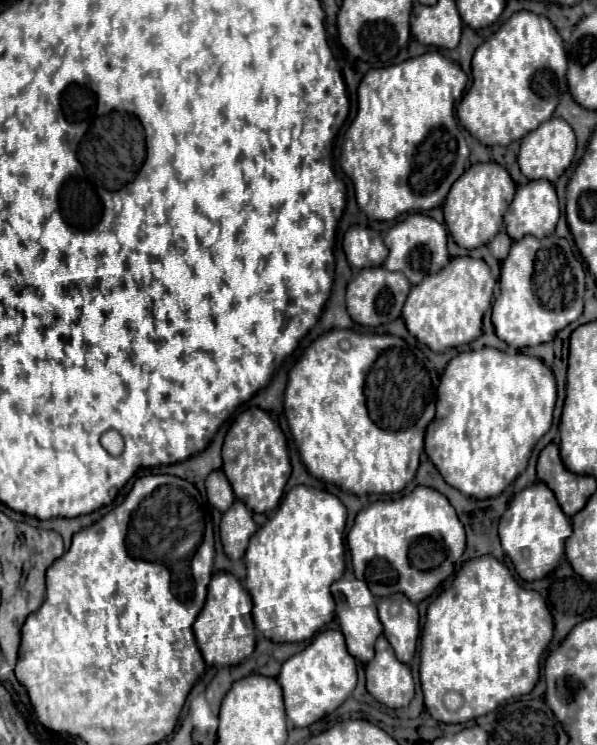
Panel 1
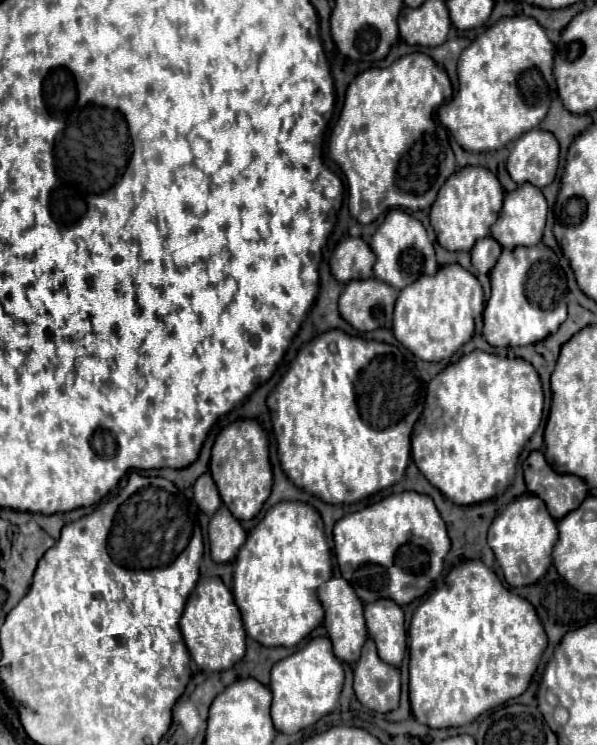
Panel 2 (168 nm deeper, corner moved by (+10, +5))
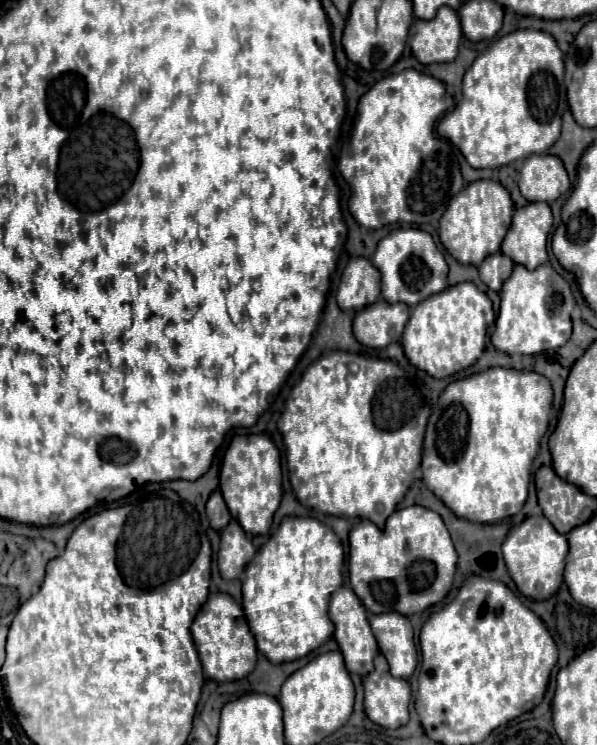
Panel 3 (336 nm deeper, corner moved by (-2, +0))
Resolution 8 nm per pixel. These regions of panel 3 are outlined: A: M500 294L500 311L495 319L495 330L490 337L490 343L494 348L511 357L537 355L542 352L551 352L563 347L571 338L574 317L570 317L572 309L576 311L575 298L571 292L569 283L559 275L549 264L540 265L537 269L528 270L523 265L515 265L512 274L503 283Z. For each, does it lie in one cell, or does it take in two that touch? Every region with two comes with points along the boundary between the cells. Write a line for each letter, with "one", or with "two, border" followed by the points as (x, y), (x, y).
A: one

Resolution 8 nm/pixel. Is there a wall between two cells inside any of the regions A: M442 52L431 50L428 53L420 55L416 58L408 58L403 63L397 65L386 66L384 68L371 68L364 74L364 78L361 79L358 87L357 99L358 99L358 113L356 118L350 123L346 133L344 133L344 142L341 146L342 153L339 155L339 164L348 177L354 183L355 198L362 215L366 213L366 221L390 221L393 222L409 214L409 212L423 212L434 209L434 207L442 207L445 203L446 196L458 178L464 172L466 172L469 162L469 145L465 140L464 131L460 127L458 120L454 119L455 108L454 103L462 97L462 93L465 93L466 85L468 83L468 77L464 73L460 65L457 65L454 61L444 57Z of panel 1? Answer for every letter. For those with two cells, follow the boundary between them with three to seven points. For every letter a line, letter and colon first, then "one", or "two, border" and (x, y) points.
A: one

